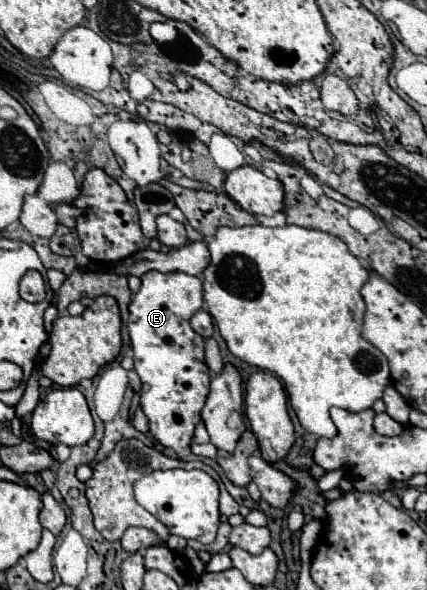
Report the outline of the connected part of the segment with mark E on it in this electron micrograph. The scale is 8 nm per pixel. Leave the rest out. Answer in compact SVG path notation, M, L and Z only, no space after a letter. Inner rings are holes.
M149 271L141 277L141 289L135 293L131 305L129 305L129 335L131 335L131 345L133 345L133 361L135 361L135 371L141 379L141 409L149 419L149 427L153 437L173 449L173 451L183 451L189 447L193 439L195 425L201 421L199 413L203 409L203 399L209 393L209 381L211 373L209 367L205 365L203 359L203 337L197 335L189 319L203 307L203 285L201 279L175 271L175 273L159 273L159 271Z

